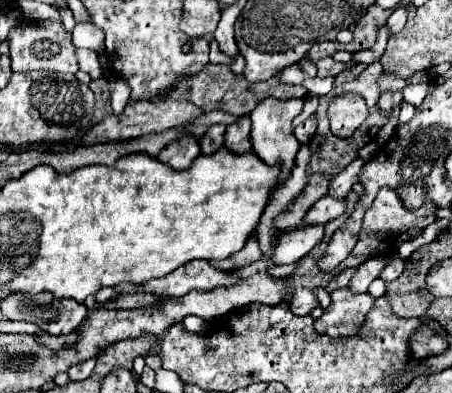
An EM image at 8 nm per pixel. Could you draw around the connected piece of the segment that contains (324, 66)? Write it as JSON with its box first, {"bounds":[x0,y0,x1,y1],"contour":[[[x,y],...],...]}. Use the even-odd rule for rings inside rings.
{"bounds":[316,57,348,77],"contour":[[[332,57],[320,59],[316,63],[316,67],[318,67],[318,77],[336,77],[336,75],[348,71],[348,63],[340,63],[340,61],[332,59]],[[344,65],[346,65],[346,69],[344,69]]]}

